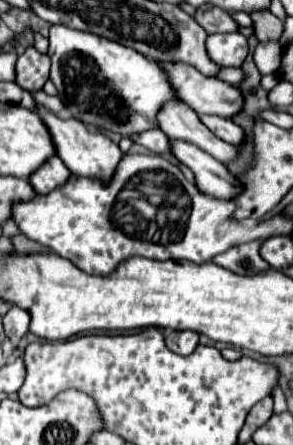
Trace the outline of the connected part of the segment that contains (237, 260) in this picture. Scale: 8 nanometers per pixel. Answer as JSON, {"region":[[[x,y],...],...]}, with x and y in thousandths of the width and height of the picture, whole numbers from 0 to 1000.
{"region":[[[846,542],[833,551],[805,551],[778,560],[778,569],[751,569],[751,578],[730,578],[724,591],[805,613],[805,618],[874,618],[894,609],[915,609],[922,596],[901,591],[901,582],[881,569],[894,542]]]}

